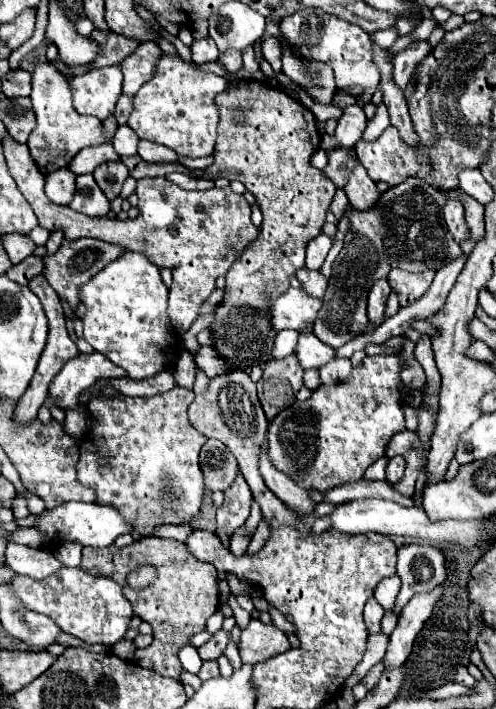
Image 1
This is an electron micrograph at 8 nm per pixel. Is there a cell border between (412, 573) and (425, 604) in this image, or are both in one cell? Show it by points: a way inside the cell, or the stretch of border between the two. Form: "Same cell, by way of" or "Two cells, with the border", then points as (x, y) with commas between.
Two cells, with the border (398, 615), (413, 596), (421, 592), (428, 592), (430, 589), (435, 588), (435, 586), (443, 583)

